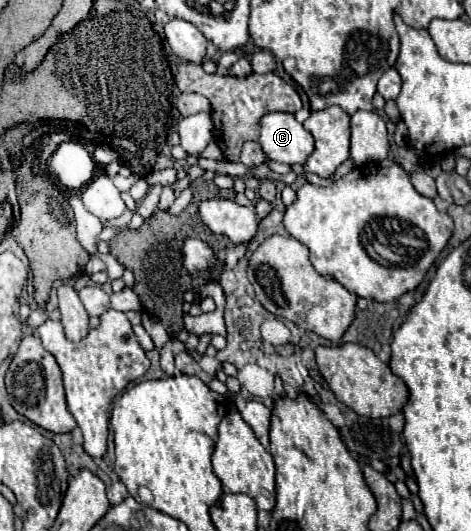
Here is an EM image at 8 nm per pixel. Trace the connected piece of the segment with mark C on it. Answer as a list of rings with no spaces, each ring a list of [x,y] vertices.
[[[269,112],[261,118],[259,144],[263,152],[281,164],[303,164],[313,152],[313,136],[287,112]]]

